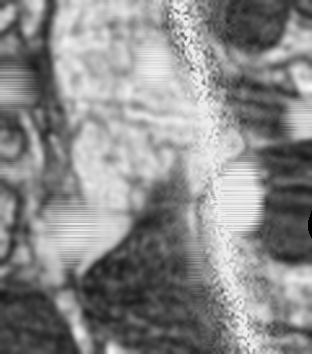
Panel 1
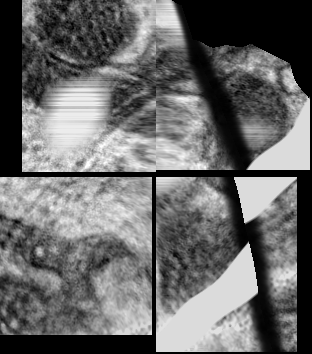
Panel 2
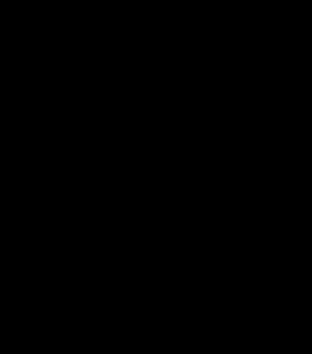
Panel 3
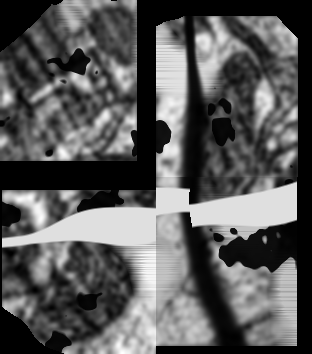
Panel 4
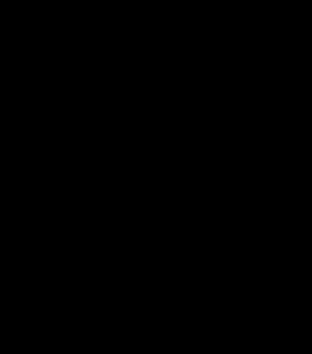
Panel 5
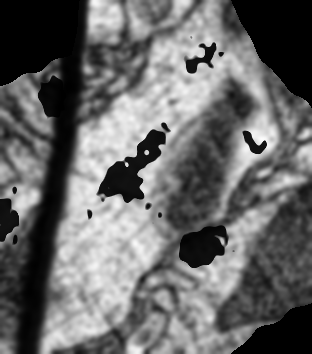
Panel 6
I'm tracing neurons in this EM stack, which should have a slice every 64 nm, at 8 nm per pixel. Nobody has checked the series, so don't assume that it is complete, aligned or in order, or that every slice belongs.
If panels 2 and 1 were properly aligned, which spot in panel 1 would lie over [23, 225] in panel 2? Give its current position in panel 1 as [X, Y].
[60, 114]

